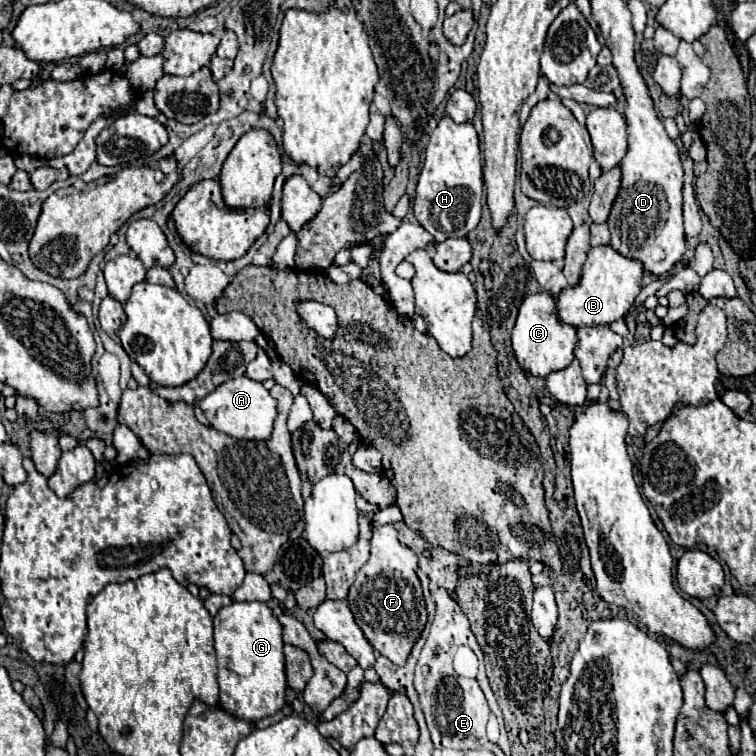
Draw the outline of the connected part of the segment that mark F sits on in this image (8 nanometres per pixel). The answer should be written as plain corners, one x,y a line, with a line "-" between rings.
392,524
374,528
370,542
370,558
360,568
348,594
350,610
368,642
394,664
404,664
428,618
420,580
414,572
418,558
408,546
398,540
398,530

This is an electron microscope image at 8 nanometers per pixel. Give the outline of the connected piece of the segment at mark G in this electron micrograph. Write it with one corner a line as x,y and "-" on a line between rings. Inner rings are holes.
232,602
214,616
214,650
218,660
220,704
230,714
256,722
284,706
286,674
282,626
264,602

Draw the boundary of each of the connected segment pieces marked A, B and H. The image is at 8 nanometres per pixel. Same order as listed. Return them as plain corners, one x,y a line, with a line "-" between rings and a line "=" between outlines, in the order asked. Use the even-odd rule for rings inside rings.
240,376
220,384
214,392
200,400
200,408
204,410
212,428
236,440
266,440
276,418
276,400
260,382
254,382
248,376
=
610,246
592,248
584,262
580,282
556,294
556,312
558,312
560,322
576,326
576,328
578,326
608,326
616,322
630,310
634,298
638,296
642,274
644,270
640,268
640,264
636,264
636,260
628,260
620,256
=
444,116
430,134
424,156
426,158
414,196
414,216
438,242
448,238
464,238
480,222
484,194
482,156
474,126
470,122
456,124

